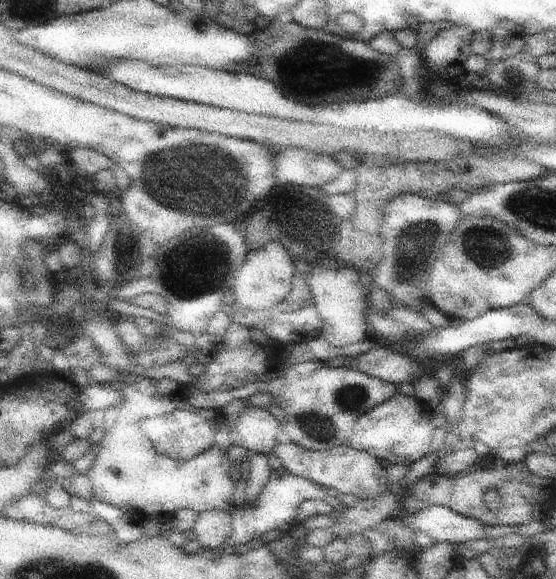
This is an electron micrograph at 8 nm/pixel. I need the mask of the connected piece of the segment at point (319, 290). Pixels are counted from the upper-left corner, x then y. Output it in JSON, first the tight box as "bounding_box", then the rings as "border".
{"bounding_box":[307,264,372,348],"border":[[[344,264],[337,269],[316,266],[308,274],[307,279],[310,290],[313,292],[314,305],[322,319],[321,335],[330,344],[344,348],[344,346],[352,346],[355,342],[358,344],[372,336],[372,328],[368,322],[369,288],[362,282],[359,271],[352,266],[344,266]]]}

